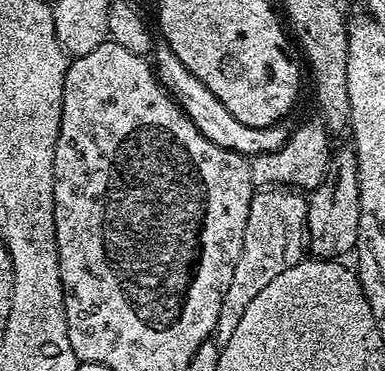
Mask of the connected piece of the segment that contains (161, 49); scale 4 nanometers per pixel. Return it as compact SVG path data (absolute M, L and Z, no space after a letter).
M155 43L152 49L152 60L162 60L162 68L170 68L170 84L178 88L178 92L173 96L174 99L182 96L182 100L186 100L186 105L181 108L182 111L185 112L187 108L190 108L186 116L198 127L200 134L216 142L216 146L238 152L247 158L253 158L262 156L265 152L280 150L290 141L292 128L289 123L279 122L257 128L240 122L240 118L236 118L236 114L232 114L232 110L228 110L228 106L224 106L224 102L220 102L220 98L216 98L216 94L212 94L212 90L208 90L208 86L204 86L204 82L200 82L200 78L196 78L196 74L192 74L188 66L184 66L184 62L180 62L180 58L176 58L169 44Z

